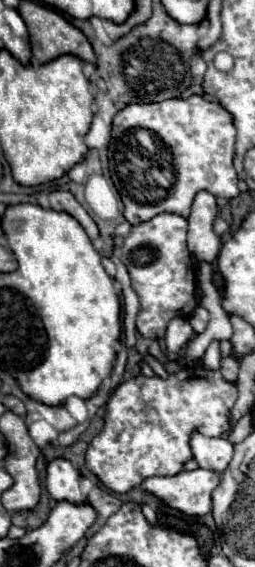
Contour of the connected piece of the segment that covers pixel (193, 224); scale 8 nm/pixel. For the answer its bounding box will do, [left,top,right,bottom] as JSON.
[188,191,220,263]

